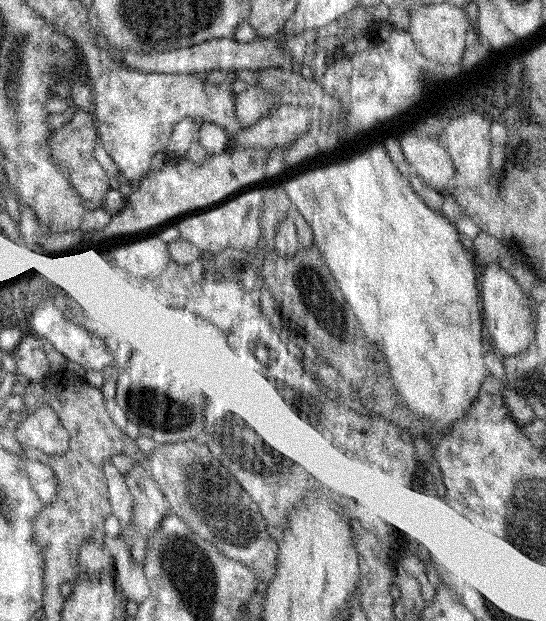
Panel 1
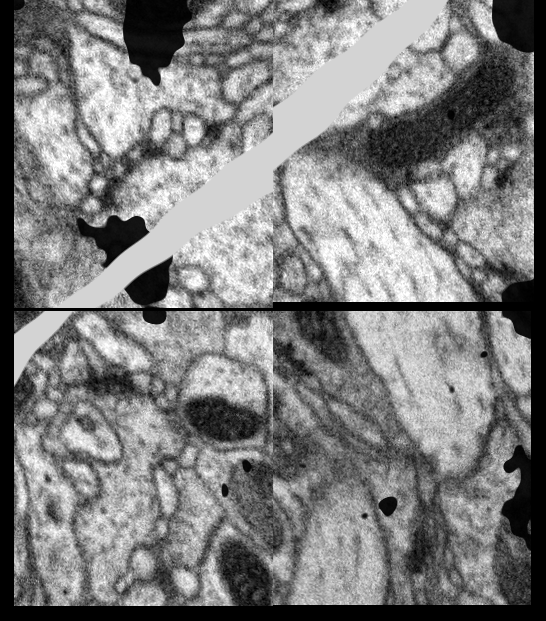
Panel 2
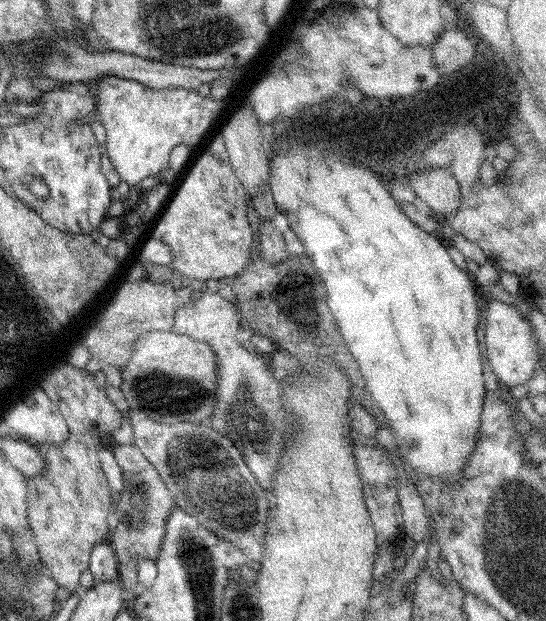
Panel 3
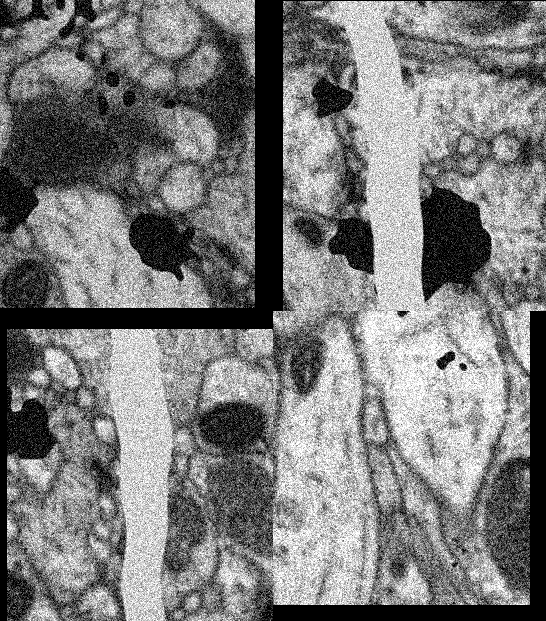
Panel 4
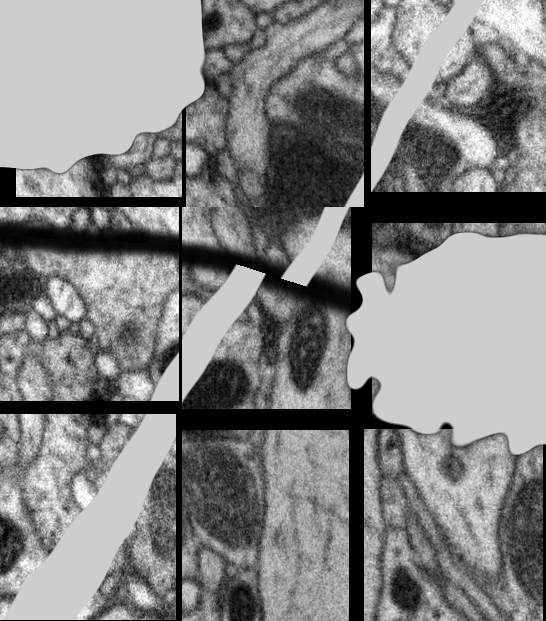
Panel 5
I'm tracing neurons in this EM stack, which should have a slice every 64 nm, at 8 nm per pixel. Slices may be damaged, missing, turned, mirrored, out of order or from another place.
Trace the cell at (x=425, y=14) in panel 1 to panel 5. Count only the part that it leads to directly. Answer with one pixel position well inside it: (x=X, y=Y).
(x=424, y=31)

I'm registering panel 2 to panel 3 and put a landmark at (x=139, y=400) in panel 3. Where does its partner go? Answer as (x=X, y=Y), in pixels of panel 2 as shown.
(x=200, y=427)

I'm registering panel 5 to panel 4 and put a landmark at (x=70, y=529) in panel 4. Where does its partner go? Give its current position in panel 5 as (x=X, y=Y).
(x=59, y=478)

